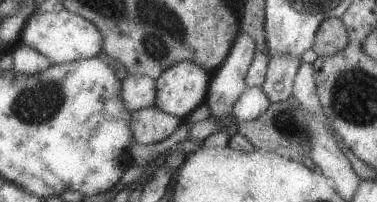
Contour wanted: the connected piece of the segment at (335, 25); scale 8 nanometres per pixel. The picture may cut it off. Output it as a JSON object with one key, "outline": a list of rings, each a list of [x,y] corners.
{"outline":[[[327,18],[318,29],[312,49],[317,56],[334,56],[346,49],[348,41],[347,30],[341,19]]]}

